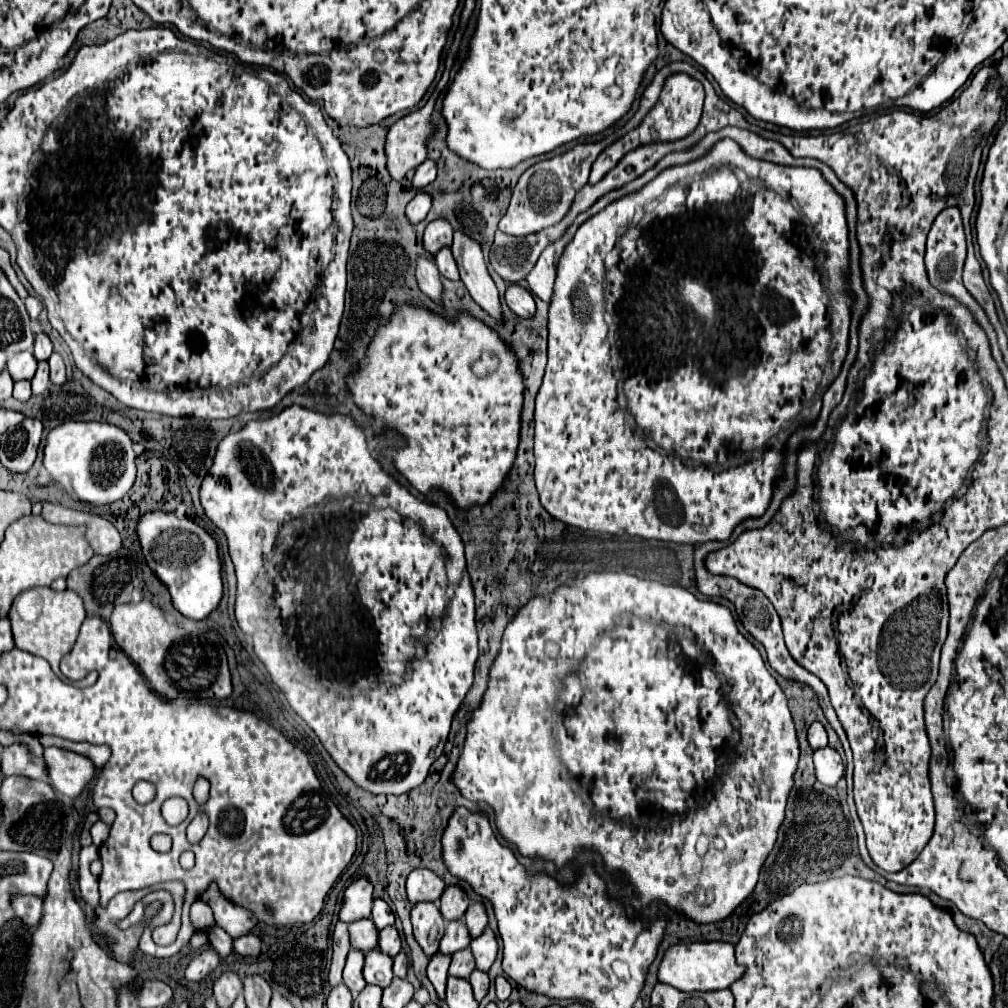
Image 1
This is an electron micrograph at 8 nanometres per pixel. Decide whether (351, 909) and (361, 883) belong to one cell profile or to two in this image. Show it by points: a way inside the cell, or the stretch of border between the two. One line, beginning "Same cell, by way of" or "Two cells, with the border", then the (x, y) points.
Same cell, by way of (355, 896)

